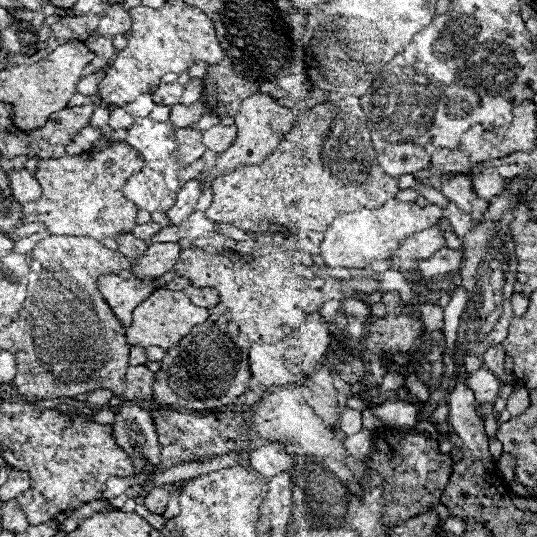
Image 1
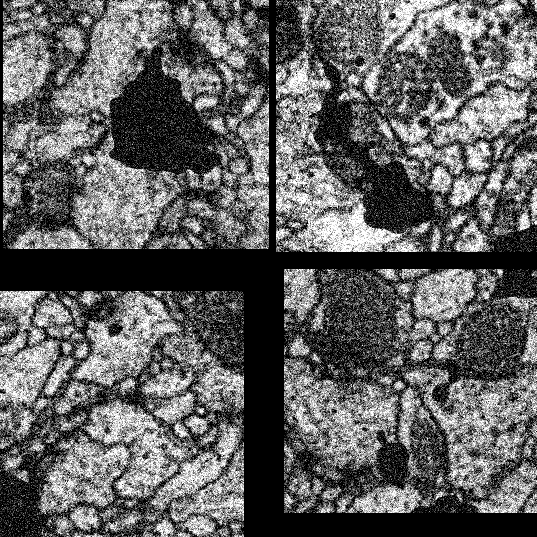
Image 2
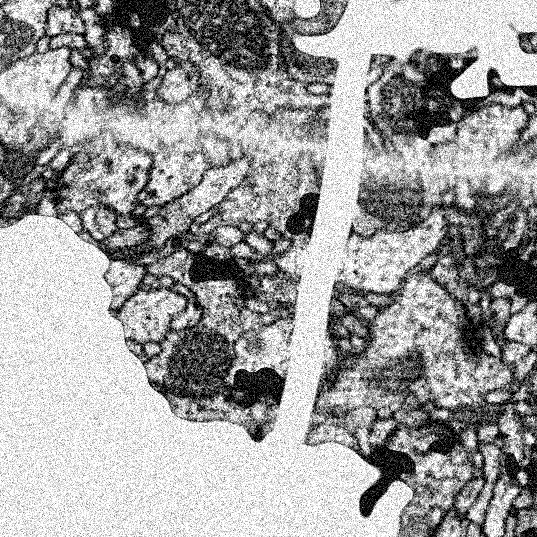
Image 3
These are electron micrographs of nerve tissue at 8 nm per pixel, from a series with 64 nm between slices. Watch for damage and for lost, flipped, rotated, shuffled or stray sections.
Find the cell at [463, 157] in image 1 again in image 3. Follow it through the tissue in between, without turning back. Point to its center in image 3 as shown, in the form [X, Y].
[480, 137]

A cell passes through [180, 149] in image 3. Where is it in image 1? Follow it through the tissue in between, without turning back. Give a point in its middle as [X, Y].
[156, 189]

